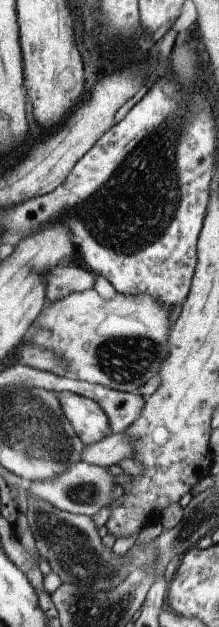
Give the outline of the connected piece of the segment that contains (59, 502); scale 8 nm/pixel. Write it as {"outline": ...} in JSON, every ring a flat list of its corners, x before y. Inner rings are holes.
{"outline":[[80,461,70,465,64,473,56,475,50,481,31,481,28,492,30,495,34,495,36,499,48,501,50,505,54,505,58,509,74,514,92,516,103,507,111,507,115,504,114,500,111,500,111,494,116,486,113,482,114,478,109,473,108,467,100,467,100,465]]}

